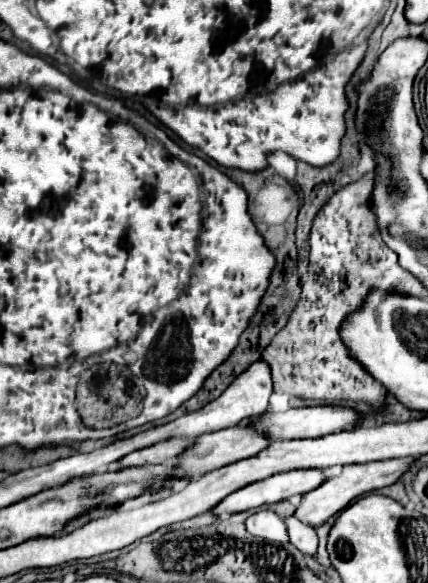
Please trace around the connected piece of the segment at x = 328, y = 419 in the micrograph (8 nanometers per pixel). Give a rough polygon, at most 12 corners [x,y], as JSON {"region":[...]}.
{"region":[[334,406],[264,412],[252,428],[270,440],[352,430],[358,414]]}

